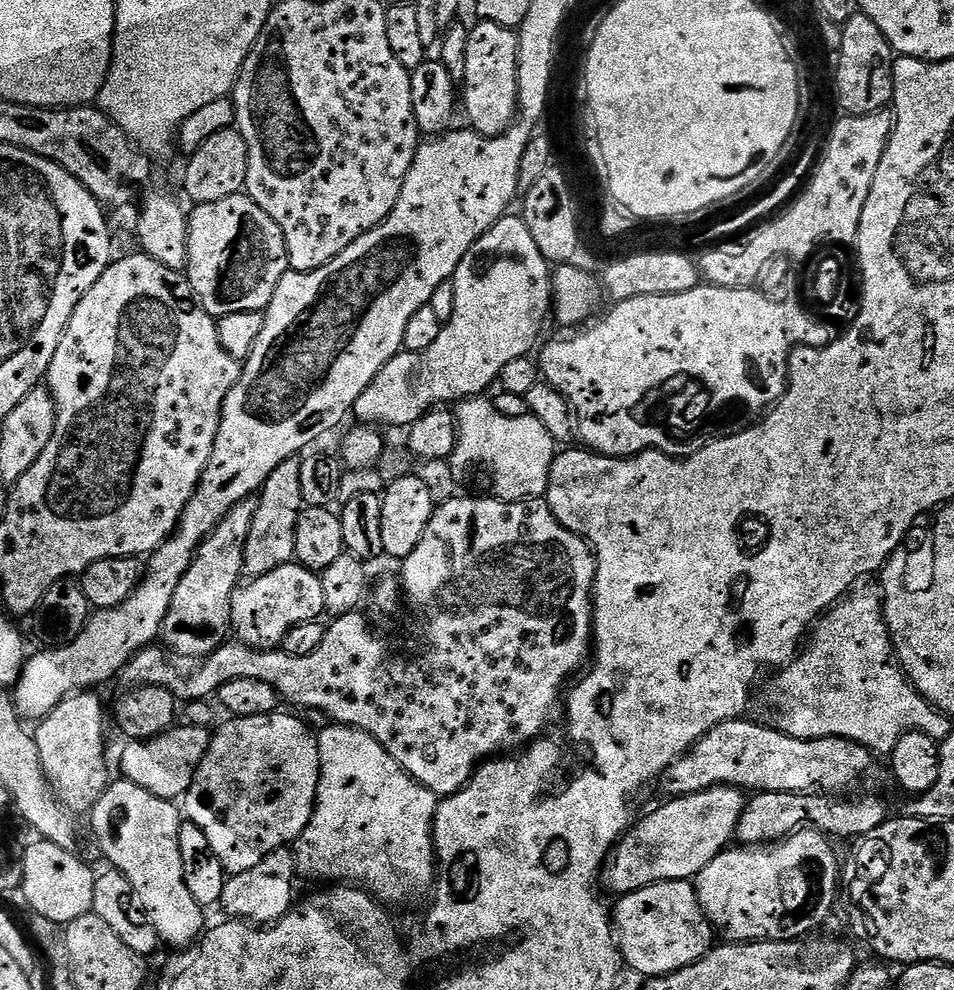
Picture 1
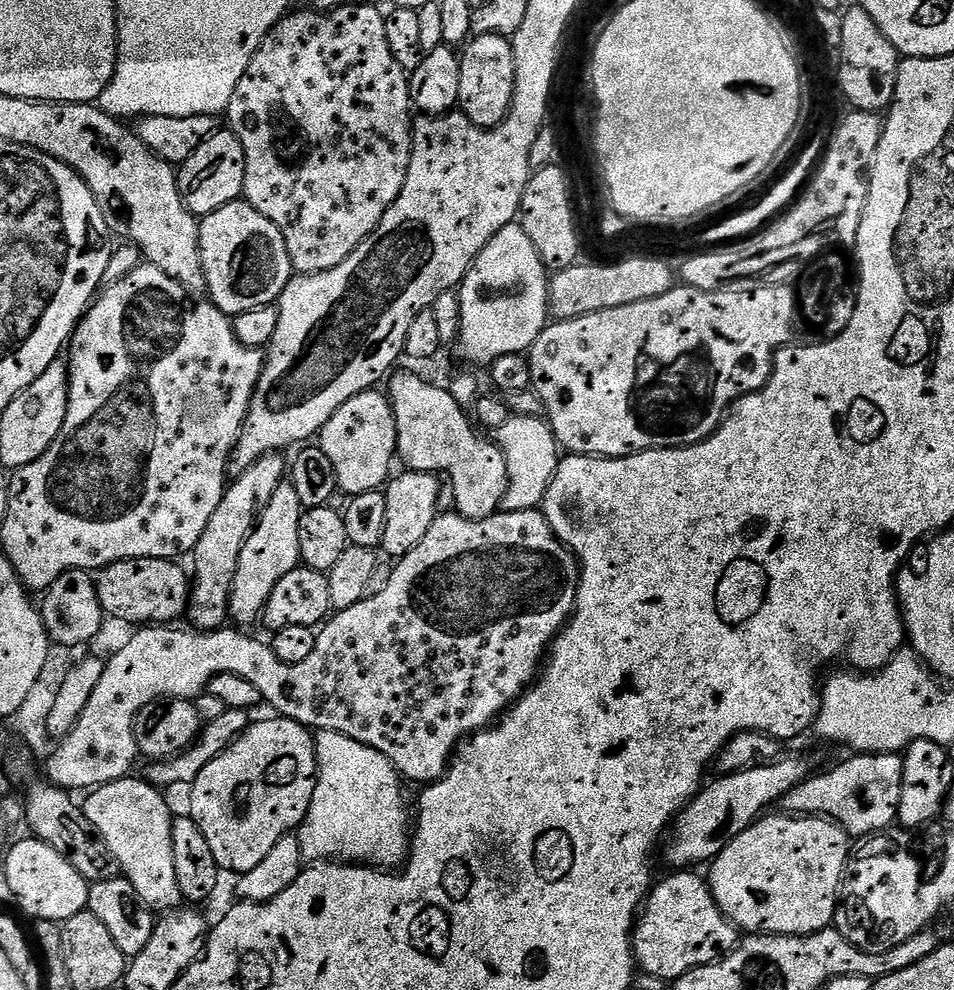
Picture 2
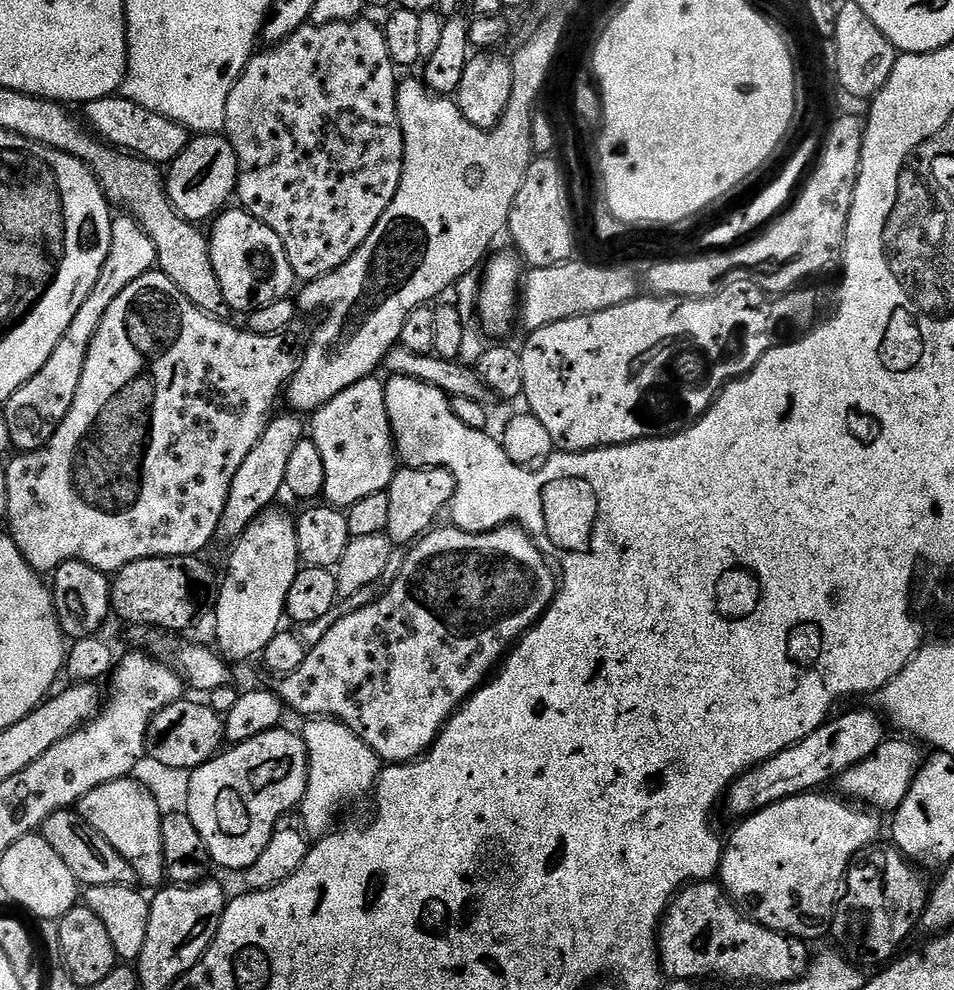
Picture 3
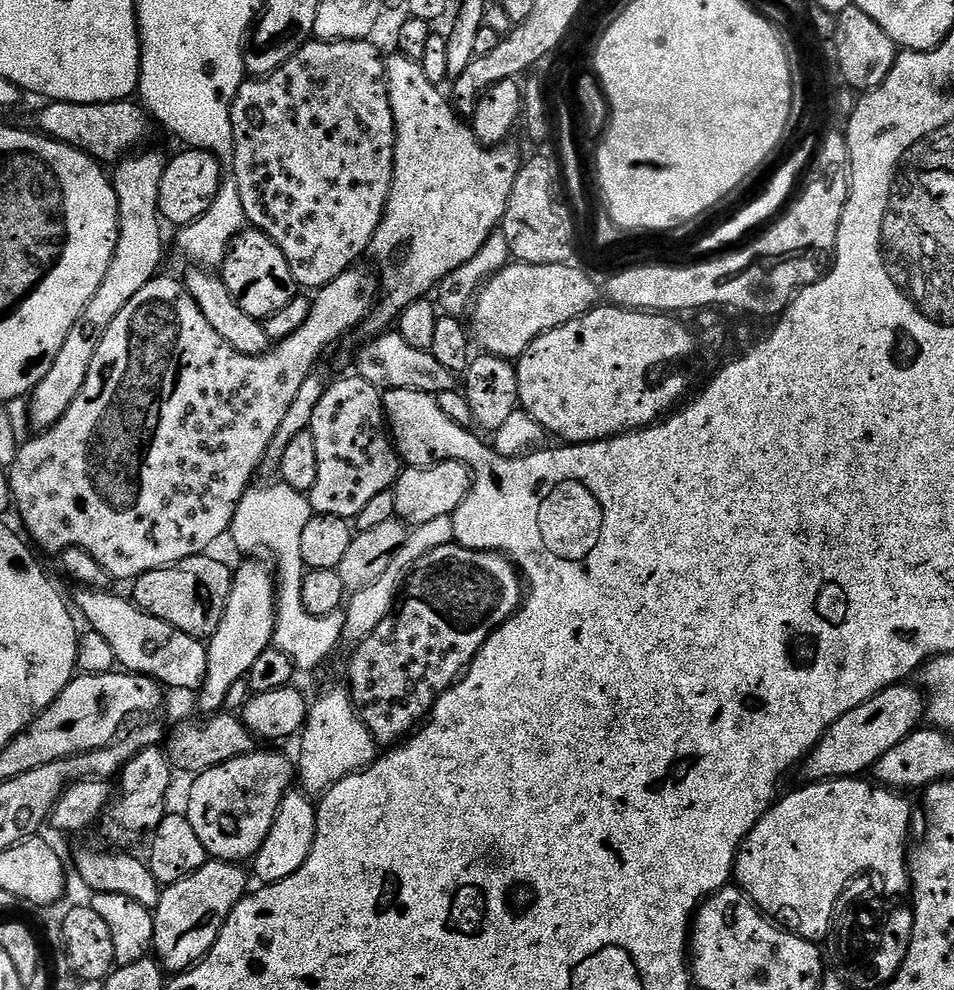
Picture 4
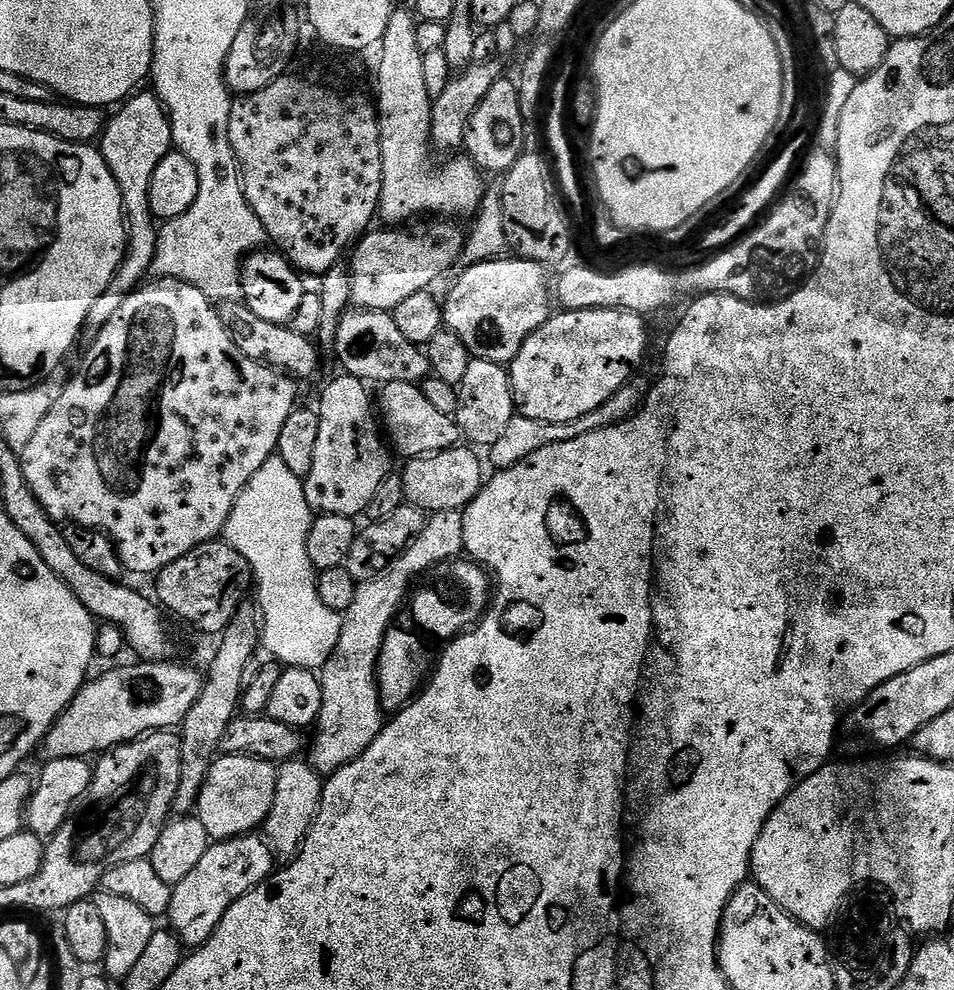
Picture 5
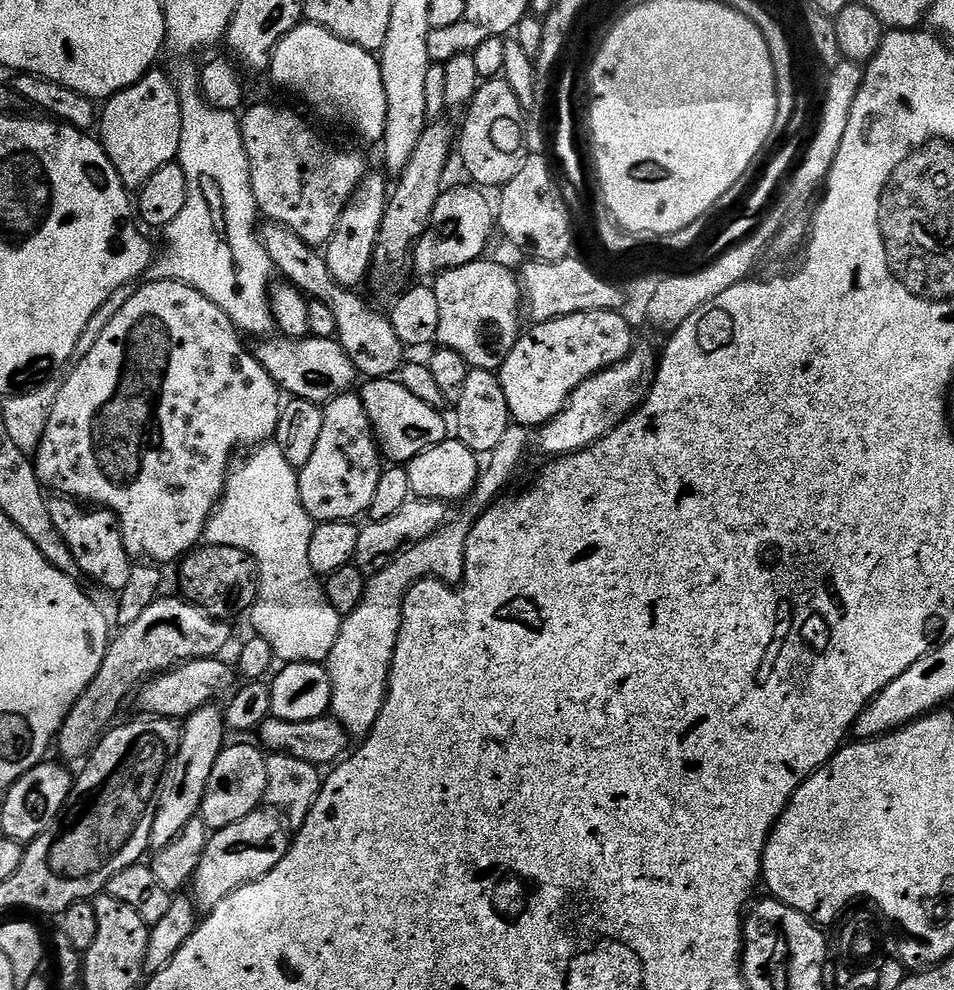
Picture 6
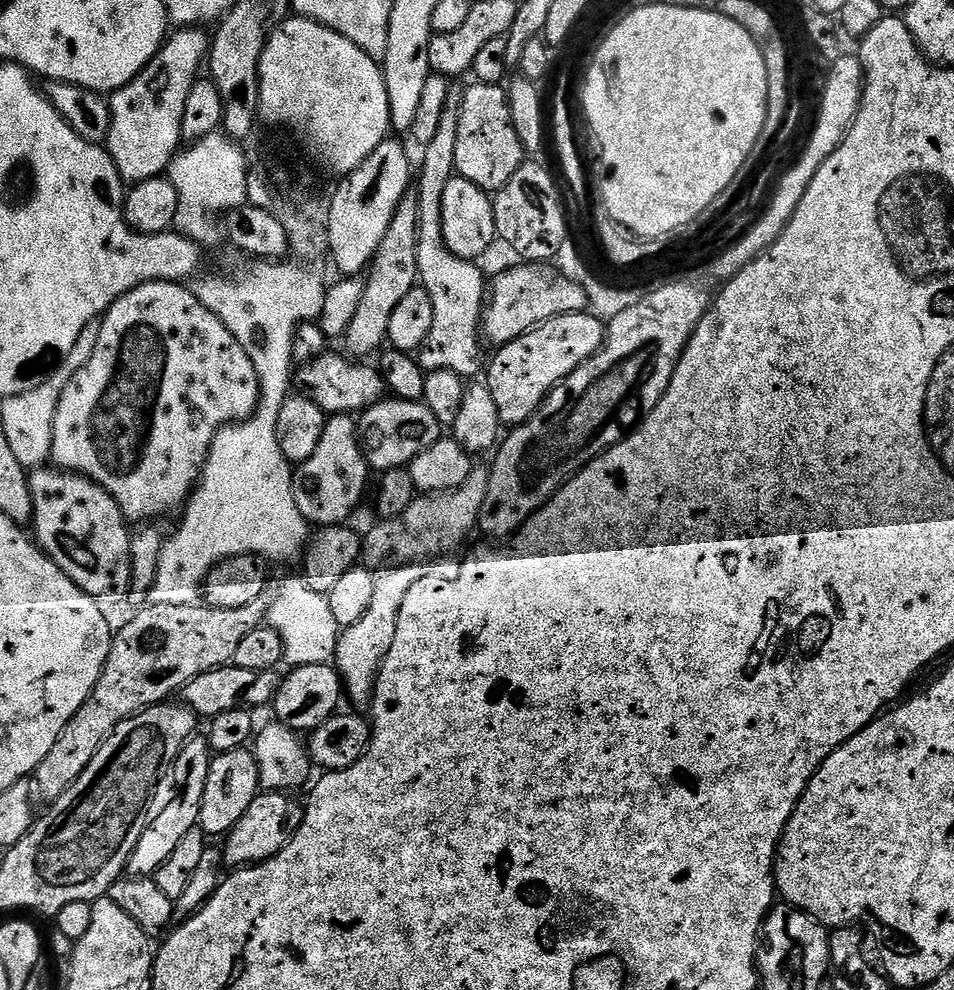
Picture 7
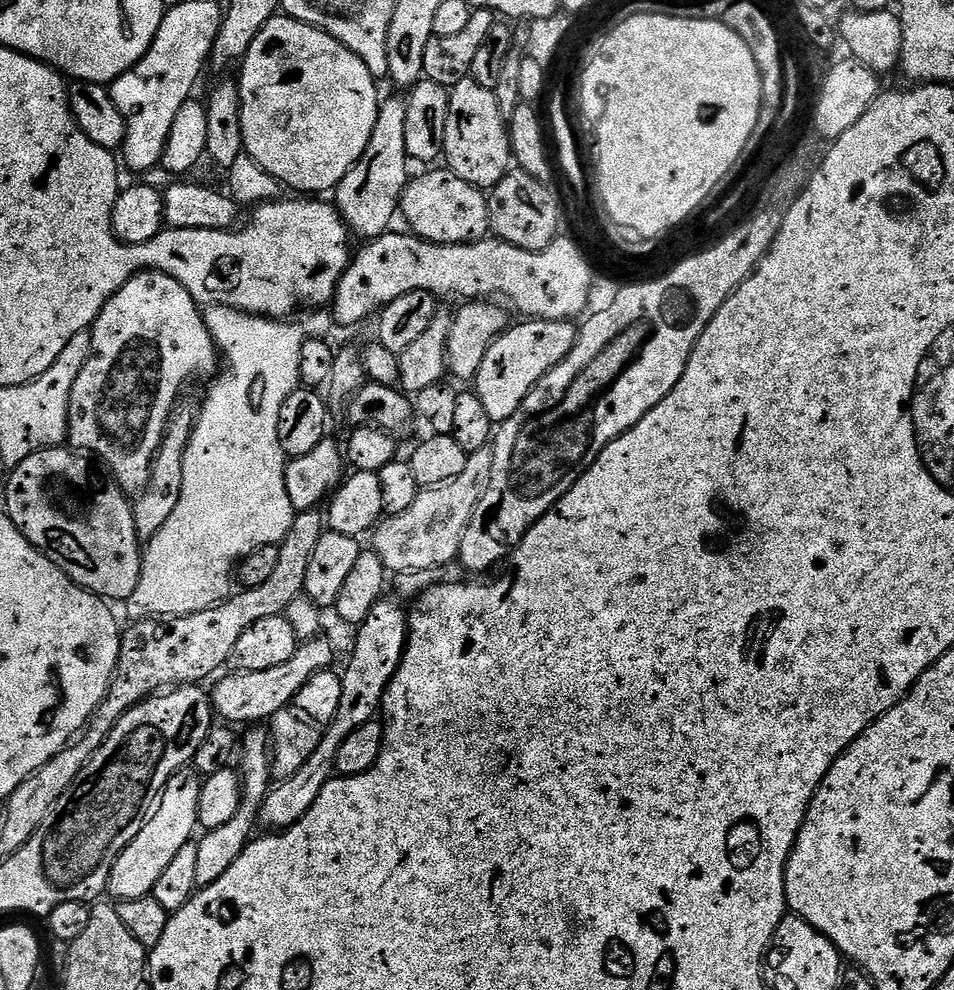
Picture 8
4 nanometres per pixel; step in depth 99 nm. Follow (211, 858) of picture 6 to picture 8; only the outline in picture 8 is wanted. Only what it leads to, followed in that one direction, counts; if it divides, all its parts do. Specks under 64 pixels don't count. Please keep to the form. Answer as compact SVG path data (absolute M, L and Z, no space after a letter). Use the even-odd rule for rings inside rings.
M382 598L374 606L374 610L355 629L356 645L352 648L352 657L348 660L348 669L343 669L340 681L342 682L342 699L338 701L338 714L334 714L332 721L323 729L320 745L314 754L310 754L310 762L298 770L290 778L279 781L269 791L260 808L259 823L268 830L283 830L292 828L314 806L322 786L333 779L336 772L336 759L342 742L358 730L366 722L377 719L382 708L382 701L398 666L404 657L408 645L408 613L407 607L399 604L401 601Z

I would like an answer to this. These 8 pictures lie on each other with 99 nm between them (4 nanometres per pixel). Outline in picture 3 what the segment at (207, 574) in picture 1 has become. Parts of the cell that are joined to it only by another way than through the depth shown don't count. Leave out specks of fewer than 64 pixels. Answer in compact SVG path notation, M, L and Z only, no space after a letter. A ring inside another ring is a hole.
M276 414L269 419L262 438L258 438L258 446L246 454L246 462L242 462L238 474L234 474L234 482L230 482L230 494L226 498L226 510L222 510L218 531L228 542L235 541L237 536L243 534L254 518L277 503L276 495L285 491L286 465L290 462L294 446L298 446L298 442L306 436L305 421L303 424L299 415L287 415Z

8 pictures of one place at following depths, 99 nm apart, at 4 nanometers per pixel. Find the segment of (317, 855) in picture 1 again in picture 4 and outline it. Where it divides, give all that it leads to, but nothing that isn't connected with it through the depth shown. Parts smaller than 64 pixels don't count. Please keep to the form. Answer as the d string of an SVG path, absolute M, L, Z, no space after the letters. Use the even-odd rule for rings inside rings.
M344 686L328 688L317 700L311 701L299 740L298 784L308 794L329 792L342 778L369 768L378 755L376 739L357 712L351 691Z

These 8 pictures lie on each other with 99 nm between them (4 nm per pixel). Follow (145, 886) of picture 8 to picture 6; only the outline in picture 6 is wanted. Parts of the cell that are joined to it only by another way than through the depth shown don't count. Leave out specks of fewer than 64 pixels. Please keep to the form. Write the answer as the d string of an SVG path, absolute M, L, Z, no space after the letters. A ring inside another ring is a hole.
M215 703L199 708L193 716L183 721L180 733L180 745L168 771L164 774L162 787L156 802L154 826L150 830L150 845L159 850L170 846L184 827L200 816L200 807L206 794L206 786L210 782L210 770L214 770L214 762L218 762L218 754L226 747L226 729L224 713Z

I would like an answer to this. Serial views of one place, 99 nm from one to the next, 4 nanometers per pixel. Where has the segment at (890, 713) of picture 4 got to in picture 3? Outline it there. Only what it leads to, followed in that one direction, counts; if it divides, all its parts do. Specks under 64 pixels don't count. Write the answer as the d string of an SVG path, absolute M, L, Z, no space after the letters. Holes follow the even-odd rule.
M844 712L841 716L833 715L827 724L814 730L814 734L745 772L732 783L726 793L729 810L736 818L743 818L791 796L823 789L823 784L828 784L831 780L832 783L839 781L840 776L850 770L850 766L858 766L858 762L870 758L870 754L874 754L874 750L878 750L878 746L886 739L885 721L873 712Z

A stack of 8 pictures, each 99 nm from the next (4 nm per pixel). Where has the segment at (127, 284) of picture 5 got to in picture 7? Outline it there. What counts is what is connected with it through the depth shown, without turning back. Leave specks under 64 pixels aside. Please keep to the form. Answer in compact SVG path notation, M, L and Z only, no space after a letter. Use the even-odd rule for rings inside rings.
M196 26L173 31L155 58L129 84L111 93L112 121L106 151L125 185L141 184L155 176L164 176L172 159L181 151L180 127L182 110L186 110L186 94L190 94L196 85L210 47L209 33L204 32L207 31Z

